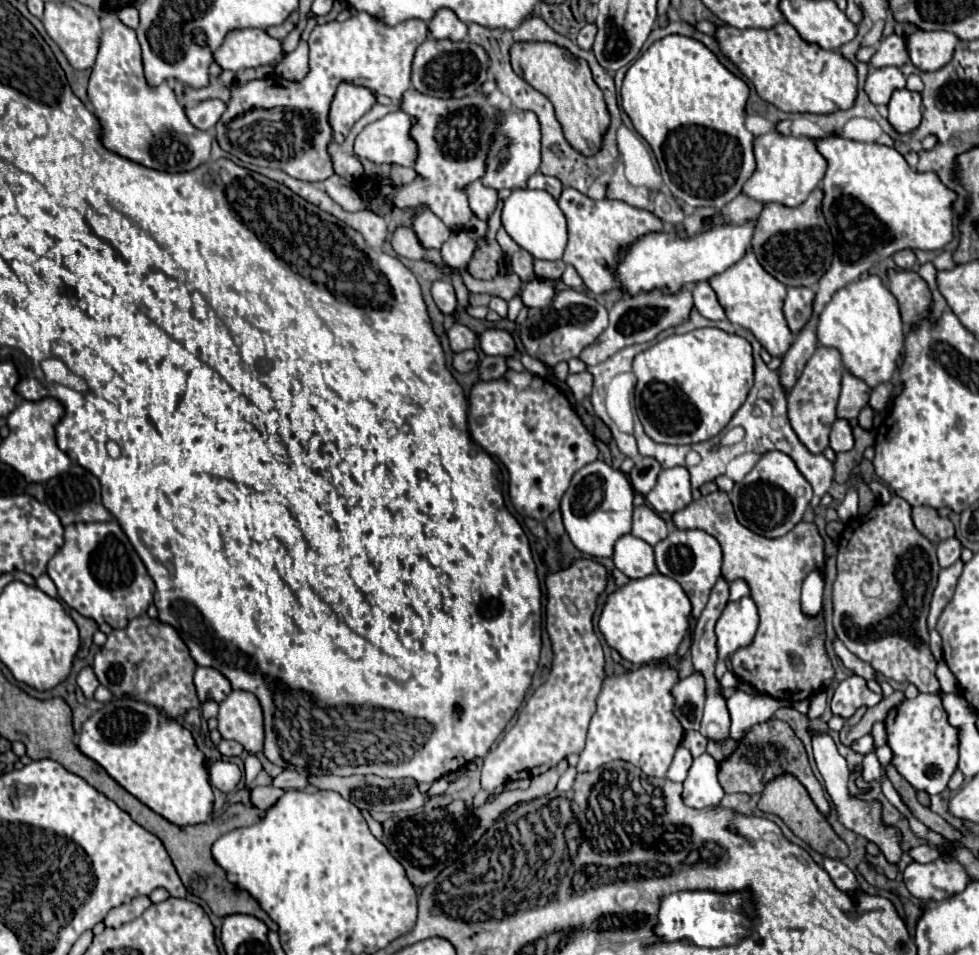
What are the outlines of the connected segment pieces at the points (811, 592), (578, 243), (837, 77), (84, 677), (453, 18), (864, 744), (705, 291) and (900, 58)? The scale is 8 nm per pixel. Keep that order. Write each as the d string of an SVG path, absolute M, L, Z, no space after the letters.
M816 566L804 580L802 586L802 612L808 618L816 618L822 610L822 594L824 594L824 570L822 566Z
M562 188L558 204L568 220L568 246L562 260L576 268L584 284L594 294L614 288L614 280L610 280L610 260L614 260L614 248L618 248L618 244L630 244L630 240L634 240L634 236L642 236L642 232L658 232L658 228L664 228L648 210L640 210L618 200L596 202L576 188Z
M788 22L770 30L738 30L732 26L720 26L716 40L722 52L748 80L752 80L758 96L782 112L832 114L836 110L848 110L856 102L856 66L838 52L822 50L818 44L806 42Z
M86 666L86 668L82 668L82 670L78 672L78 686L82 688L82 692L84 692L86 698L92 698L92 696L94 696L94 690L98 688L98 684L100 684L100 682L98 682L92 666Z
M448 8L438 10L428 22L428 28L438 40L464 40L468 36L468 26Z
M866 734L866 736L862 736L860 740L856 740L856 742L852 744L852 750L854 750L854 752L860 752L860 754L872 752L872 750L874 750L874 738L872 738L872 734Z
M710 282L706 284L696 284L692 288L692 296L694 296L694 306L696 310L708 318L708 320L724 320L726 314L724 314L724 308L720 306L718 298L716 298L716 292L712 290Z
M894 32L878 44L878 50L870 60L870 66L872 68L882 68L882 66L900 68L908 60L910 60L910 56L908 56L908 48L906 48L906 36L902 32Z

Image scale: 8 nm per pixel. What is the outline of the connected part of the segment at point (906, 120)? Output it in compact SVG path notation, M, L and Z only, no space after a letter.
M908 88L896 90L888 102L888 110L888 120L898 132L912 132L918 128L922 118L922 98L918 92L912 92Z

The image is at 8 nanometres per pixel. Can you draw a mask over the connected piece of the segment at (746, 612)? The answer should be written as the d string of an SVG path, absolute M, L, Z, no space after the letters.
M750 596L728 602L716 622L716 648L718 648L718 678L726 672L726 658L732 656L738 648L750 644L758 628L758 608Z

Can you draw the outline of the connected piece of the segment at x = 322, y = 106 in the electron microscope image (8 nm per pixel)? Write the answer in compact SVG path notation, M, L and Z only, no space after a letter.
M358 12L346 22L334 20L324 26L316 26L308 38L310 74L304 80L292 82L272 74L262 80L252 80L246 86L230 86L232 98L228 102L228 108L222 120L216 126L216 140L220 148L226 148L226 152L230 152L230 140L226 136L228 124L236 116L242 116L252 108L262 108L262 110L284 108L284 112L302 112L302 116L310 116L314 120L314 136L310 136L310 146L298 152L294 160L280 162L278 166L284 166L283 169L290 176L308 180L308 182L320 182L332 176L334 174L332 160L326 150L328 142L332 140L332 132L330 132L330 124L324 120L328 116L334 88L342 82L352 82L352 84L376 90L378 94L384 94L390 100L398 100L398 96L402 96L402 92L406 92L412 86L410 64L416 48L426 40L426 34L428 34L428 28L418 18L404 20L392 28L368 12Z

